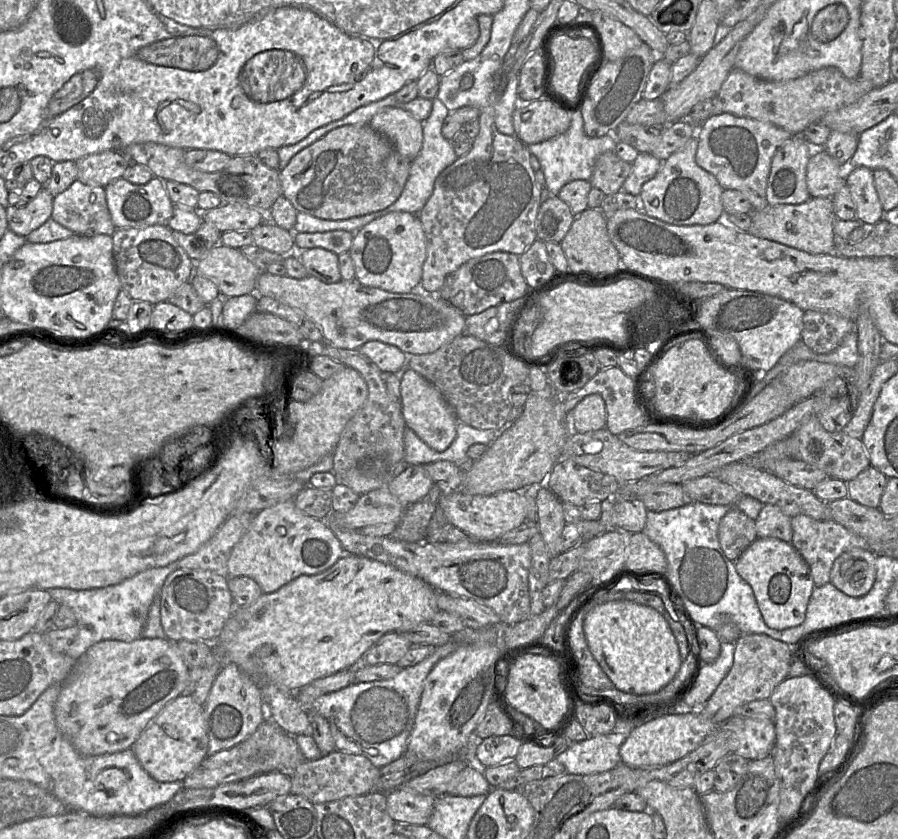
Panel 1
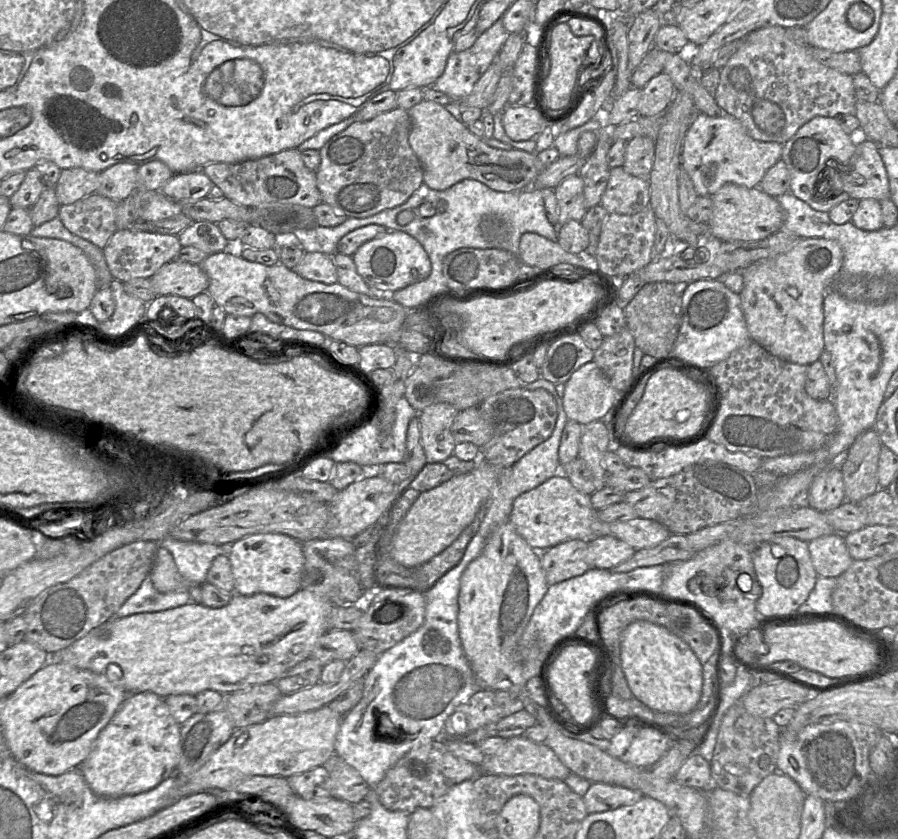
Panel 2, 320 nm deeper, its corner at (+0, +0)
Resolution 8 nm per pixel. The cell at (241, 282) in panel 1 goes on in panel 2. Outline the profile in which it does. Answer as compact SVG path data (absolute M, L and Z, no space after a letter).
M172 260L152 277L155 296L176 295L192 299L207 290L209 279L199 264Z

